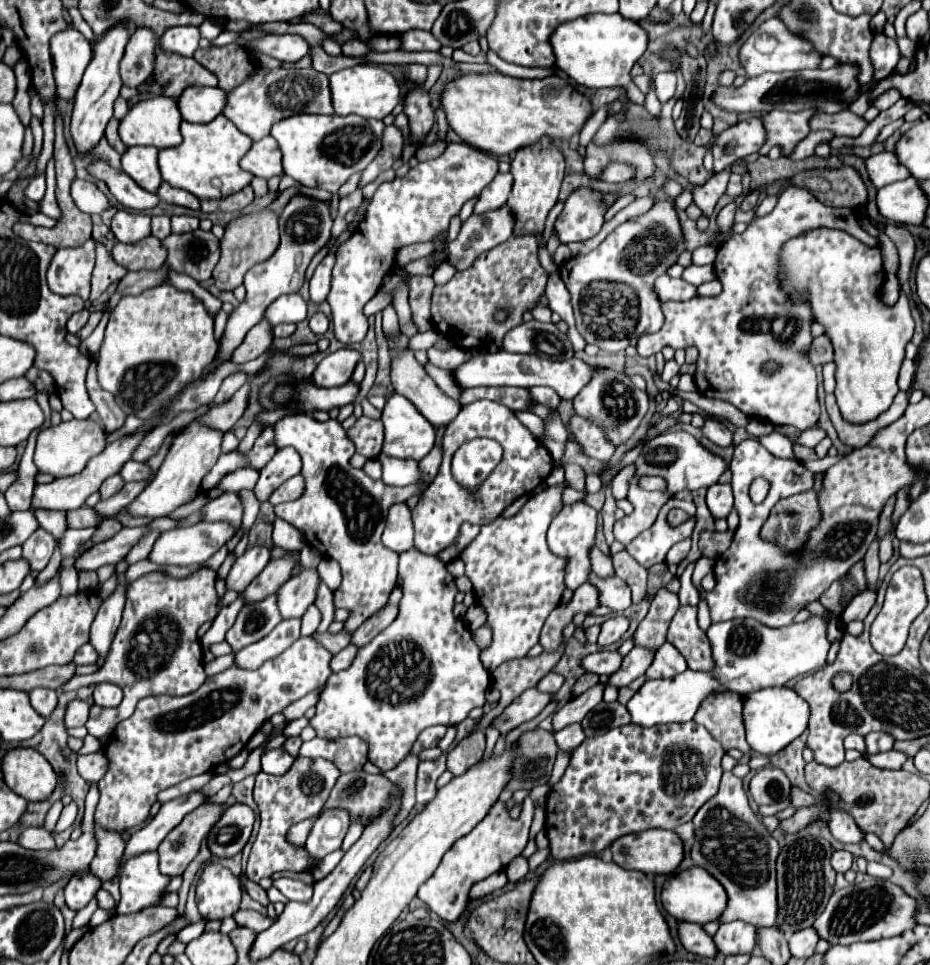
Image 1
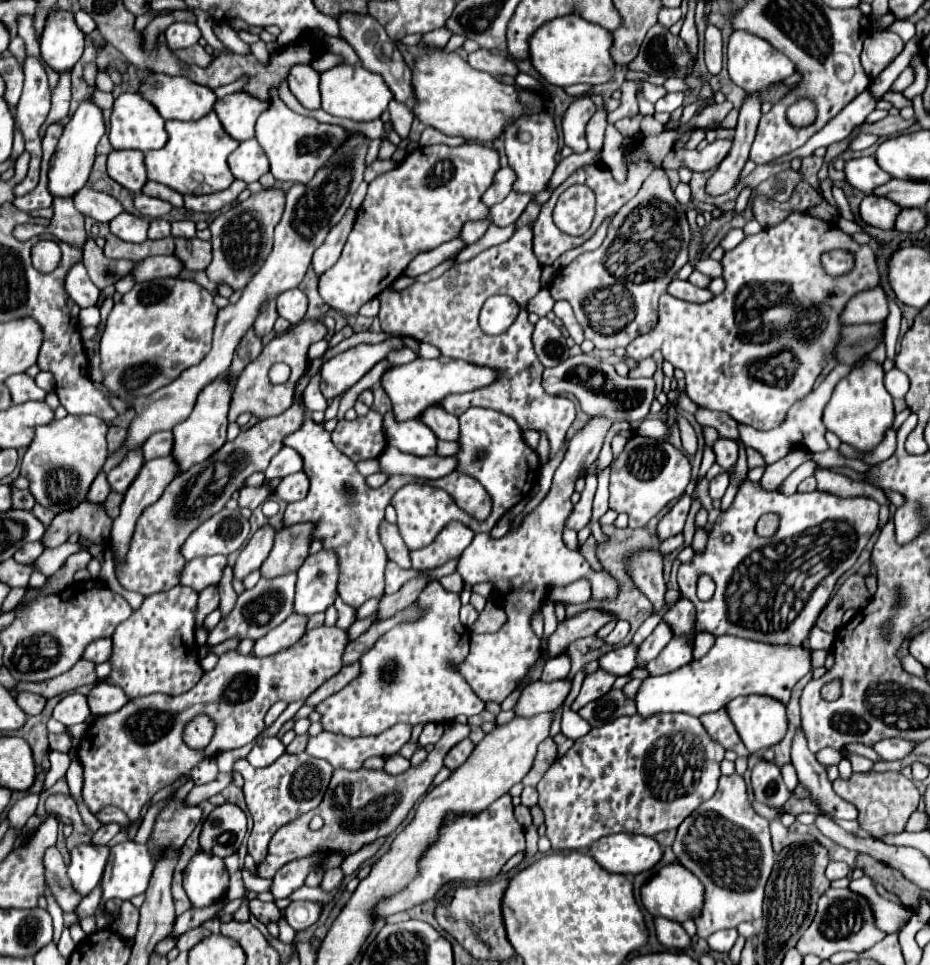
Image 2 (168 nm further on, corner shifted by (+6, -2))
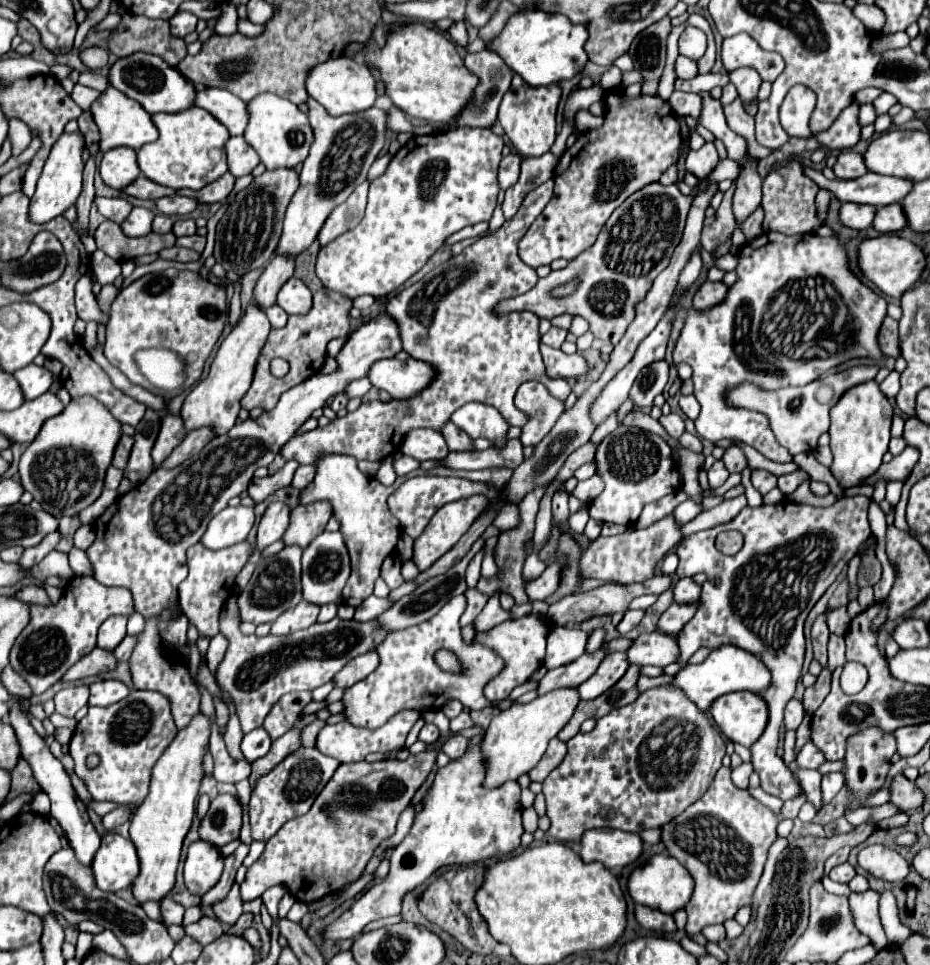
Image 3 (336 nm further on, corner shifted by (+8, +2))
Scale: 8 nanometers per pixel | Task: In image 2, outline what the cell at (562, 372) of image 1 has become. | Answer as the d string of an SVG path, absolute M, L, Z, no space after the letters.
M438 357L438 359L416 359L412 363L390 367L380 379L382 389L392 401L392 413L396 421L406 421L418 417L428 405L442 401L442 397L452 393L466 393L490 385L496 379L496 371L490 367L478 367L466 361Z

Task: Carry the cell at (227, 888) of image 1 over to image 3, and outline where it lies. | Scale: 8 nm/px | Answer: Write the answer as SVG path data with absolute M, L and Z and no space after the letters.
M206 841L192 843L186 855L186 889L192 895L202 897L208 889L218 883L222 869L224 857L214 845L208 845Z

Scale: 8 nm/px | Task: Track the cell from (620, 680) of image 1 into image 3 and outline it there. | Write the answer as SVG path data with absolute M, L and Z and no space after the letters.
M672 603L660 615L656 631L664 633L664 635L676 635L688 623L688 619L694 617L694 613L696 613L696 603L692 603L692 605L676 605L676 603Z

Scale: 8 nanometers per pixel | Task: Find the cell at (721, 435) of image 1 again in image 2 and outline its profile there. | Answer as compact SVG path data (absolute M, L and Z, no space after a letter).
M718 439L714 445L714 453L716 453L716 463L728 471L730 467L736 465L738 459L738 443L728 441L728 439Z

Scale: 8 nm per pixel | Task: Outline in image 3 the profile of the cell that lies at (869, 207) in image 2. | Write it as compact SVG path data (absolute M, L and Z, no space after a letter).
M844 203L840 209L840 219L846 227L852 229L868 229L872 227L872 221L876 217L876 207L872 205L856 205L856 203Z

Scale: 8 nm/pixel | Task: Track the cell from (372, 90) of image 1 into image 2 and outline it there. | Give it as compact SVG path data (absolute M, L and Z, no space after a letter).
M338 65L320 73L320 93L322 93L322 109L326 113L346 117L352 121L378 119L392 99L392 91L386 87L384 79L378 73L364 69L362 65Z

